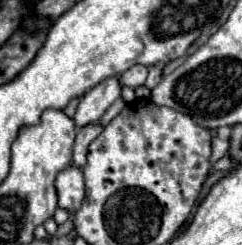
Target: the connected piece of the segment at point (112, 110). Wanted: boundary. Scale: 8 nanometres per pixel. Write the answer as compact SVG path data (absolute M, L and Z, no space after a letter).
M118 98L118 100L104 112L104 116L98 120L98 124L100 124L100 126L106 126L106 124L108 124L108 122L110 122L110 120L112 120L124 106L126 106L126 102L124 102L122 98Z

